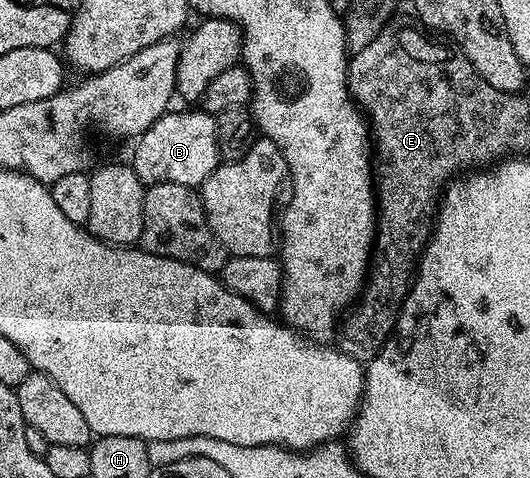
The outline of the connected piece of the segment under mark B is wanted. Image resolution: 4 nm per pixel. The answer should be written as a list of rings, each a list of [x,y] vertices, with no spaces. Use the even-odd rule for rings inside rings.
[[[167,111],[135,141],[130,163],[138,178],[146,186],[174,182],[196,188],[216,168],[220,151],[216,145],[216,118],[213,113]]]

